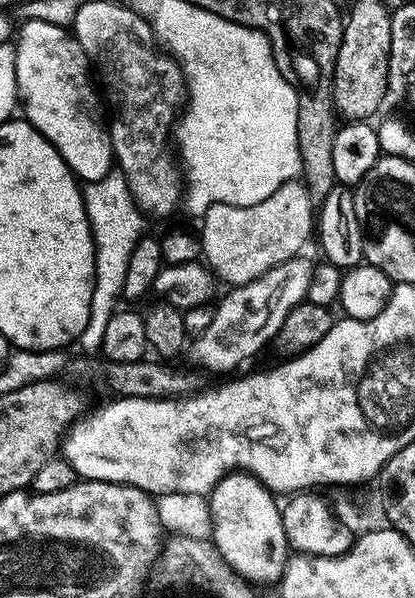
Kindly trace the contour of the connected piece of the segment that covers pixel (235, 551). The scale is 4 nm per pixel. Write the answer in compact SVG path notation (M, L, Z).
M243 470L224 476L207 497L212 516L211 541L226 562L251 582L279 581L288 564L290 545L282 526L281 505L265 484Z

